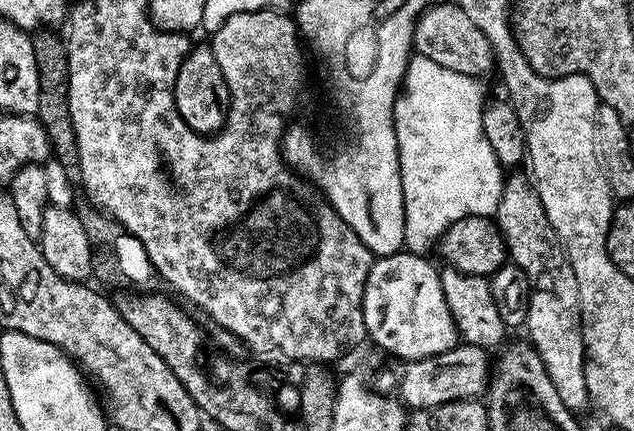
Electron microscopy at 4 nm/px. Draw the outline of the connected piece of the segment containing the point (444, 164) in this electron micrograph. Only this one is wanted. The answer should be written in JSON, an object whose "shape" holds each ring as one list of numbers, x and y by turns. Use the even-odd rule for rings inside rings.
{"shape":[[414,55,409,59,409,67,405,69,403,89,398,93,393,105,393,119,395,120,395,136,399,148,399,164,401,165,401,179,403,180,403,208,405,209,405,244,404,249,410,254,424,255,438,243,441,235,455,220,469,218,473,214,493,216,497,213,497,205,501,199,501,187,503,185,503,168,497,163,495,152,491,152,491,144,487,144,487,136,483,136,483,112,487,95,483,87,482,79,472,78,463,72,454,72,449,68,443,68,435,64,435,60,421,55]]}

